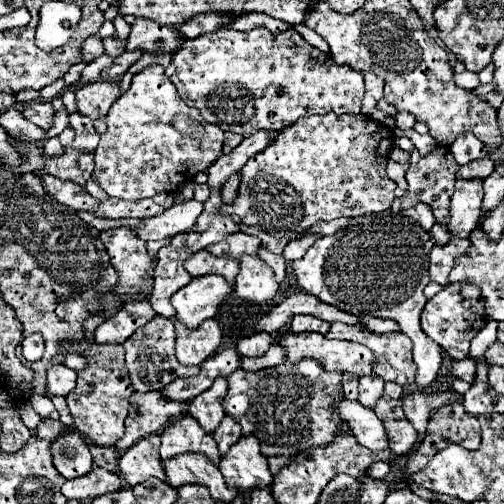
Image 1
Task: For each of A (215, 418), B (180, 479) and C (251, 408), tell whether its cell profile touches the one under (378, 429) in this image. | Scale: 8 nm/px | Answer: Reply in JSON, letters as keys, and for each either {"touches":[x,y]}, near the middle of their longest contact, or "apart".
{"A":"apart","B":"apart","C":{"touches":[339,413]}}

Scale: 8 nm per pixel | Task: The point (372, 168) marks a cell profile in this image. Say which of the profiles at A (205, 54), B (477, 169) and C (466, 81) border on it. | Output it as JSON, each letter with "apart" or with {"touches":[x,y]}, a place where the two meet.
{"A":{"touches":[320,114]},"B":"apart","C":"apart"}

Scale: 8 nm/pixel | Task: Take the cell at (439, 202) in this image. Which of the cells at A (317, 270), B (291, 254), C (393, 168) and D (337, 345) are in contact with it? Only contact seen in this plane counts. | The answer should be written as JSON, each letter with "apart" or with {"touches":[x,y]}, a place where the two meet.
{"A":{"touches":[393,212]},"B":"apart","C":{"touches":[406,182]},"D":"apart"}

